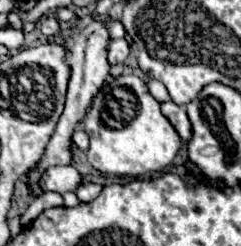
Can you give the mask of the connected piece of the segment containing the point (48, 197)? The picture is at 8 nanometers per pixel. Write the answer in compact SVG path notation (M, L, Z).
M43 192L39 198L35 198L27 212L21 216L21 224L23 226L29 226L43 210L49 210L49 208L55 208L55 206L63 206L63 196L57 194L57 192Z

